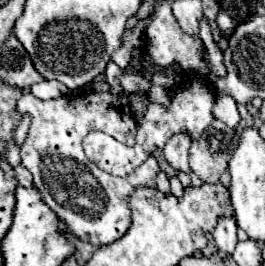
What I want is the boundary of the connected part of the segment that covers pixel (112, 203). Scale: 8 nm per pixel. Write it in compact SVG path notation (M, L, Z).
M24 92L18 100L18 112L32 116L32 124L20 148L20 156L22 164L32 172L34 184L42 192L46 204L60 216L60 220L66 222L70 232L82 242L106 246L122 238L132 224L130 194L140 186L156 188L156 176L160 172L158 162L150 156L130 176L114 178L96 168L86 158L82 150L82 138L92 130L100 130L106 134L110 134L112 130L112 136L118 142L132 146L136 122L132 118L126 96L94 92L92 102L86 96L60 96L44 102L30 92Z

